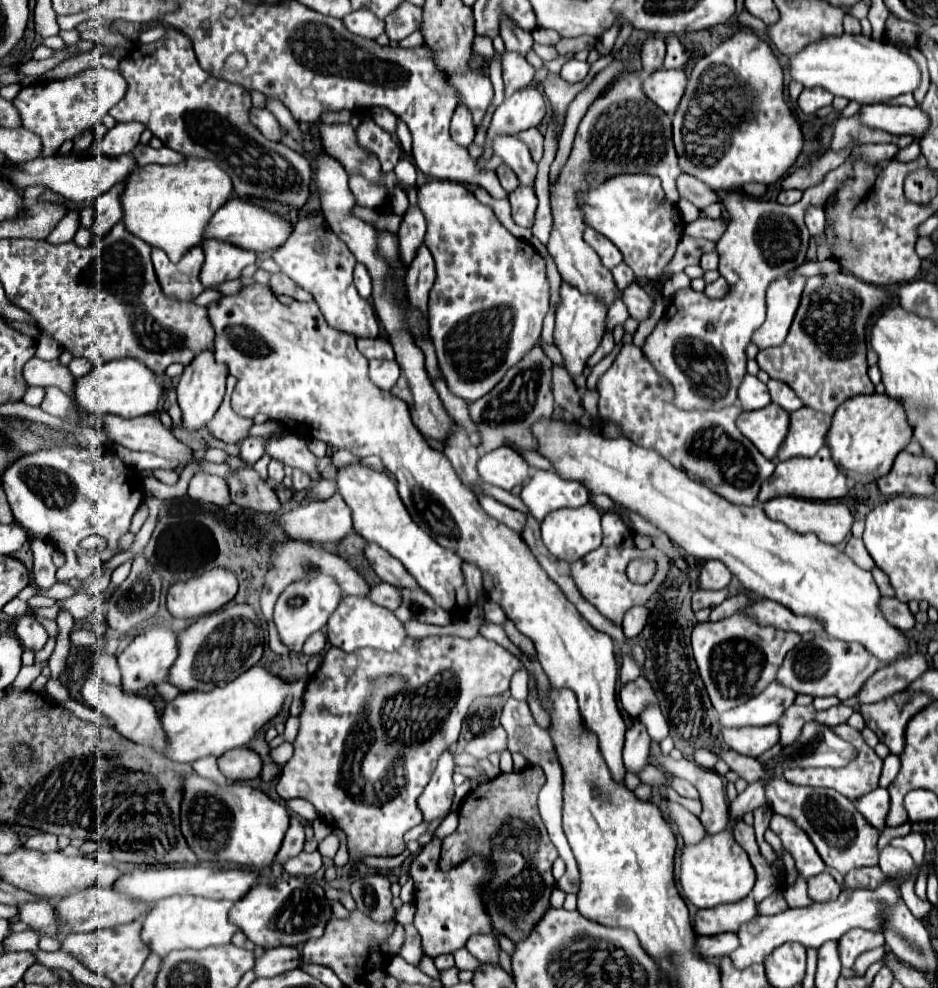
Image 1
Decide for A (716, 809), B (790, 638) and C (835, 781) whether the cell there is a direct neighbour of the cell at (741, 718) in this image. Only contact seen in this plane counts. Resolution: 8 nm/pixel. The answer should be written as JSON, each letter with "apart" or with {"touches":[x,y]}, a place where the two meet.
{"A":"apart","B":{"touches":[748,698]},"C":"apart"}

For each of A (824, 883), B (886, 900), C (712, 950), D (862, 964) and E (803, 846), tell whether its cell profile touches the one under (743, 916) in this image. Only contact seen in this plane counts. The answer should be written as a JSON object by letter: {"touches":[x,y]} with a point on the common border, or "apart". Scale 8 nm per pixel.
{"A":"apart","B":{"touches":[746,922]},"C":{"touches":[717,933]},"D":"apart","E":"apart"}

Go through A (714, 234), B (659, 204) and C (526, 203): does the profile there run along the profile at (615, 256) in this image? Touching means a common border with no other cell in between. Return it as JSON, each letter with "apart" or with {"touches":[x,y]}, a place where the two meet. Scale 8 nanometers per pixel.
{"A":"apart","B":{"touches":[608,240]},"C":"apart"}

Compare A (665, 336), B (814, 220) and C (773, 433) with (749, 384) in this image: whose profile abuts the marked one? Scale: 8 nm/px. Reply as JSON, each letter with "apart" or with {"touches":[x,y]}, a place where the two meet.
{"A":{"touches":[739,386]},"B":"apart","C":{"touches":[757,409]}}

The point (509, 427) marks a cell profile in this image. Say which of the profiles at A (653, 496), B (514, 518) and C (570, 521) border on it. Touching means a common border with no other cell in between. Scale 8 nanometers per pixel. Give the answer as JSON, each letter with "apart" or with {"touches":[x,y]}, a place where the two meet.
{"A":{"touches":[537,434]},"B":"apart","C":"apart"}

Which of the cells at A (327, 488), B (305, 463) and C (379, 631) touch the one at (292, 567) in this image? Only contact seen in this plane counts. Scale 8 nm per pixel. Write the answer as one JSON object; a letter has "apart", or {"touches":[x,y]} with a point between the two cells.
{"A":"apart","B":"apart","C":{"touches":[356,594]}}

